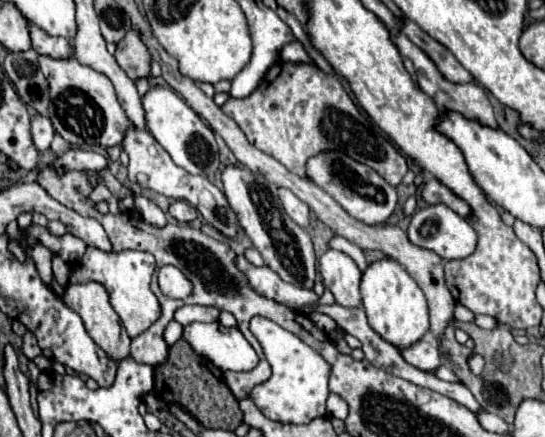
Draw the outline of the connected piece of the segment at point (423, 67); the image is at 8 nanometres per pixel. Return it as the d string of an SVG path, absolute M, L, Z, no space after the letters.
M402 30L396 34L396 40L394 40L394 42L396 42L396 46L398 46L400 54L402 54L402 56L406 56L406 58L410 58L410 60L414 62L420 90L422 90L424 94L428 94L428 96L434 100L434 104L436 104L438 108L442 108L442 106L444 106L446 110L462 112L464 116L470 116L470 118L482 120L482 124L490 124L490 128L496 128L496 126L498 126L498 124L496 124L496 120L494 120L492 104L490 104L490 100L486 98L486 92L484 92L484 88L482 88L482 86L478 86L476 82L468 82L468 84L454 84L454 82L448 82L448 80L440 74L438 66L430 60L430 56L428 56L426 52L422 52L414 42L410 42L410 38L408 38Z

